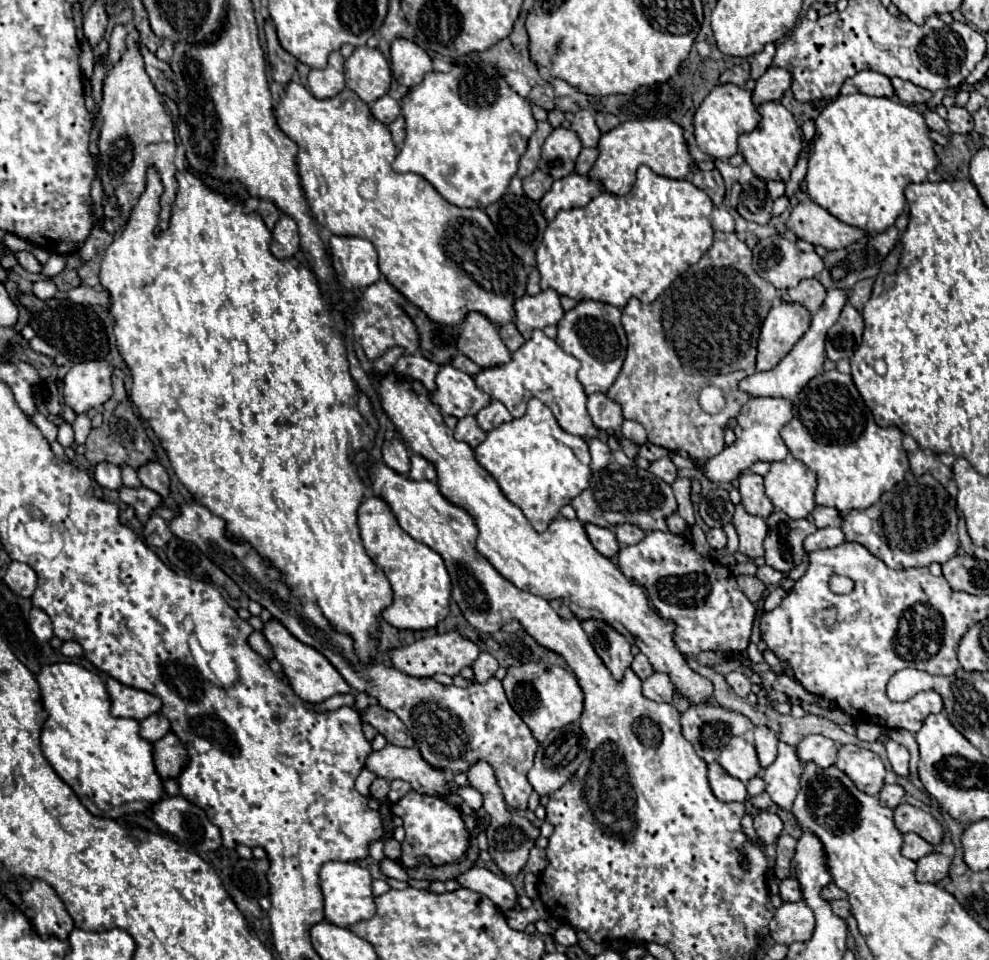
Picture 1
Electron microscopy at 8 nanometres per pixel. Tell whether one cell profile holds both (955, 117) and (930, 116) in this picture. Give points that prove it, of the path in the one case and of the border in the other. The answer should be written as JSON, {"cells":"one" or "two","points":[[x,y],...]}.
{"cells":"two","points":[[935,109],[935,111],[942,118],[944,118],[944,120],[946,120],[949,129],[951,130],[951,133]]}

